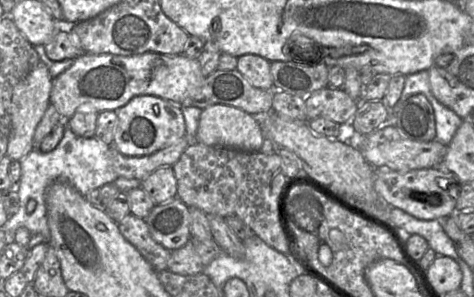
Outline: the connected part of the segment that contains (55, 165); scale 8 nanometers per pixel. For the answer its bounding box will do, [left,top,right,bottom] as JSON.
[16,127,119,212]

